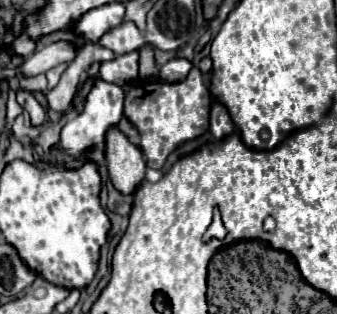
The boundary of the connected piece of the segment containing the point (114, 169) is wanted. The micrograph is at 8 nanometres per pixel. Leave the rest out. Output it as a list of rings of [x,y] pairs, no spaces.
[[[112,127],[106,135],[106,165],[114,187],[124,195],[136,193],[138,185],[144,181],[146,161],[142,151],[134,147],[118,127]]]

